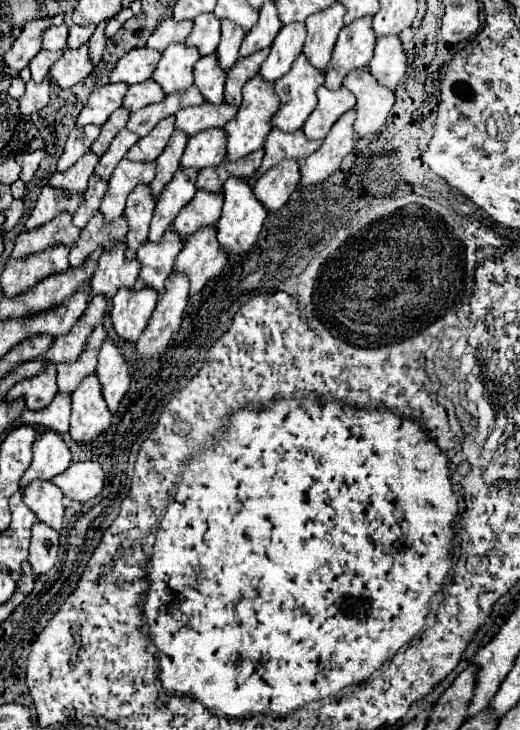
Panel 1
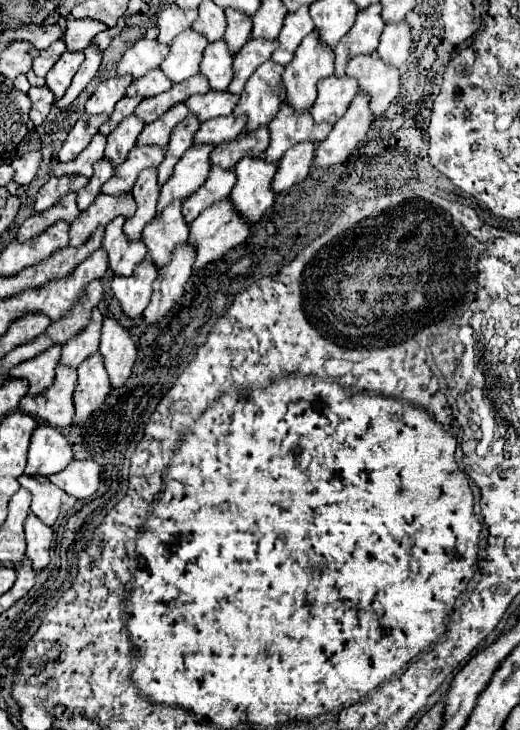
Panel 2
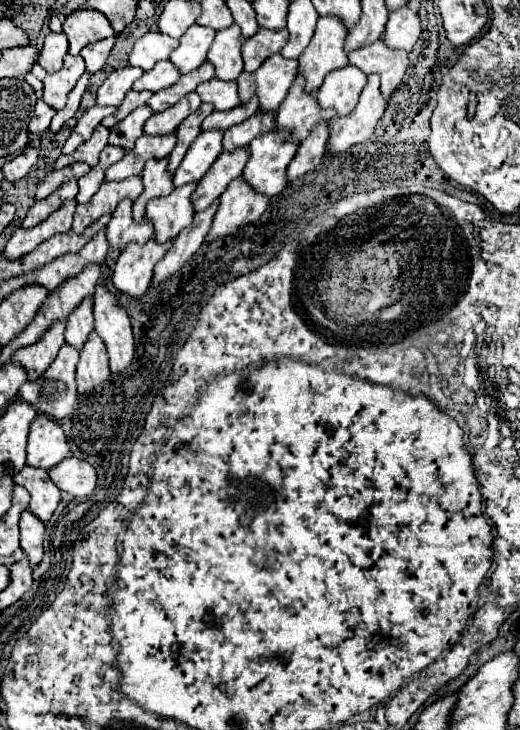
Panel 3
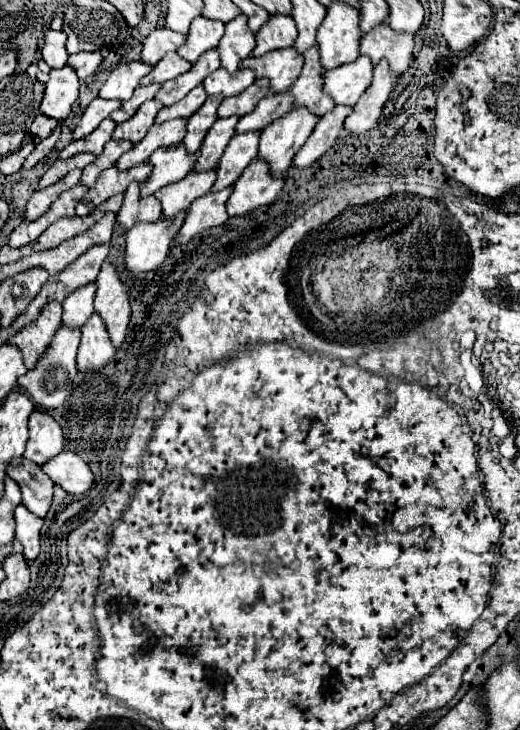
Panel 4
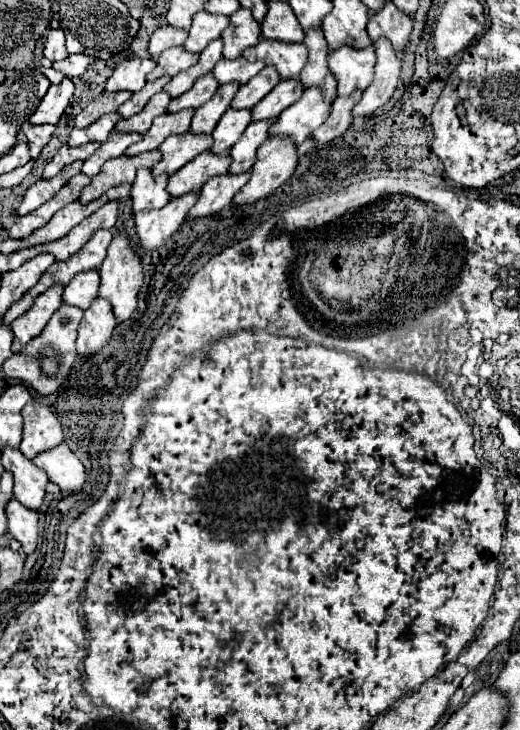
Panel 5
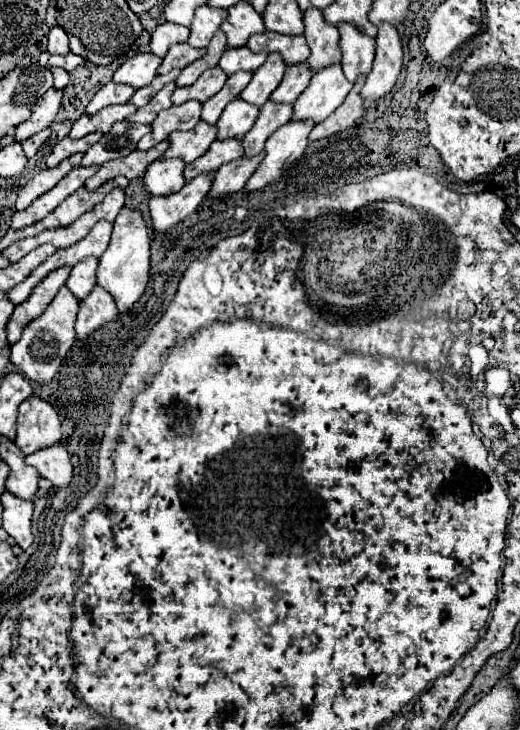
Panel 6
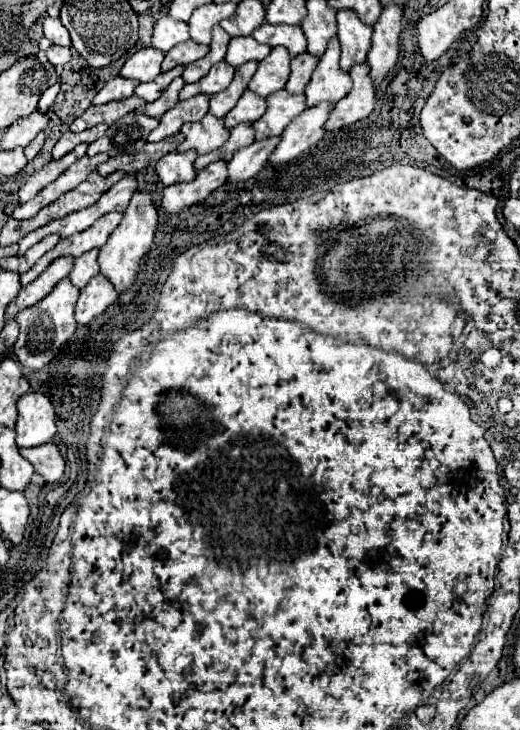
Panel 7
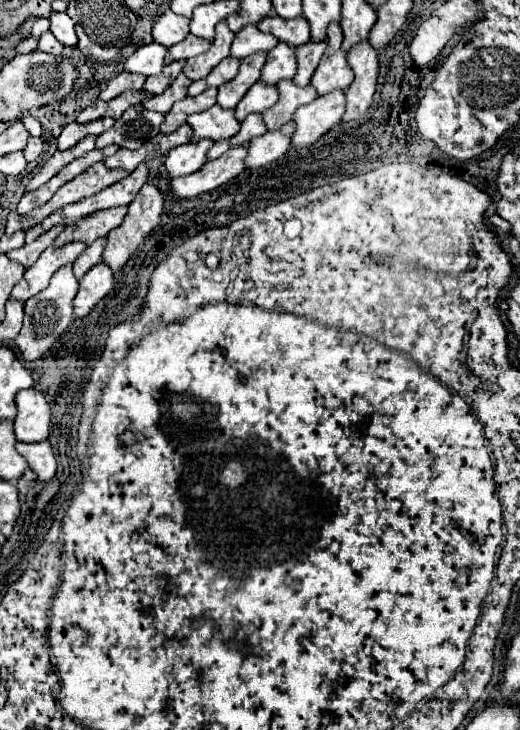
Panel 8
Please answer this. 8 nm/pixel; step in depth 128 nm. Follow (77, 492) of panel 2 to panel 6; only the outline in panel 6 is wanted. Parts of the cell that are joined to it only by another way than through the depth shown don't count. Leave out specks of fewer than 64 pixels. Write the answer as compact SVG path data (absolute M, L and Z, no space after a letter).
M62 444L38 450L36 454L26 456L26 464L34 466L42 478L50 480L56 488L64 488L72 482L74 466L70 462L70 454Z

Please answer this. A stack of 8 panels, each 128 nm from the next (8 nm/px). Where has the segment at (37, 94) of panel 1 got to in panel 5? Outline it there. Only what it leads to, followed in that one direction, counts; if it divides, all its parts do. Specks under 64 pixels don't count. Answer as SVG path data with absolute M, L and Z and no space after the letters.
M30 124L24 128L24 136L26 136L26 142L30 146L30 154L32 158L38 158L38 154L42 152L42 148L48 144L50 136L54 134L56 126L52 124Z

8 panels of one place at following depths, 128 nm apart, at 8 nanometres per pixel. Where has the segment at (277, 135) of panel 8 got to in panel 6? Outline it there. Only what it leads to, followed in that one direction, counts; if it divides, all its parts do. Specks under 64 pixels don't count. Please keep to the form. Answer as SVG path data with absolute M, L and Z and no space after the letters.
M260 152L256 158L238 158L236 162L230 162L228 166L216 170L208 198L242 190L244 184L248 182L248 178L254 174L258 164L262 162L262 158L264 158L264 152Z

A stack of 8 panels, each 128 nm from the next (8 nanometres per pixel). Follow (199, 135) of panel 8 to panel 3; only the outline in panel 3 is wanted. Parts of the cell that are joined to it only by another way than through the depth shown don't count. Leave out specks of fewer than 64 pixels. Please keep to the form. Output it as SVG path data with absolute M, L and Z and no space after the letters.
M166 158L164 160L152 160L146 162L142 170L142 184L144 192L140 194L138 202L134 204L134 222L144 220L144 208L152 198L162 198L174 190L172 176L166 172Z

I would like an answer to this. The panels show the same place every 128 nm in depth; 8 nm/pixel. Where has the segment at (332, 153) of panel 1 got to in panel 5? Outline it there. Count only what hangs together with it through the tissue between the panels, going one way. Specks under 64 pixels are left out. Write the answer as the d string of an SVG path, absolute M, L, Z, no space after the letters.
M386 38L376 42L376 74L368 90L364 90L362 100L354 106L352 116L372 116L374 110L384 106L394 94L400 80L400 58L392 50L392 44Z

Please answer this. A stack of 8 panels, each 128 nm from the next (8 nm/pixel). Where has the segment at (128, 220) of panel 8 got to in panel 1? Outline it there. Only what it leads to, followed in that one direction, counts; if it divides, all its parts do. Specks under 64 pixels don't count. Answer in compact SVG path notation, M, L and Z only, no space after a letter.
M106 338L106 342L100 348L96 374L102 384L102 396L108 404L108 410L112 414L116 414L124 394L130 388L130 374L128 374L124 356L120 354L120 350L114 346L114 342L110 338Z

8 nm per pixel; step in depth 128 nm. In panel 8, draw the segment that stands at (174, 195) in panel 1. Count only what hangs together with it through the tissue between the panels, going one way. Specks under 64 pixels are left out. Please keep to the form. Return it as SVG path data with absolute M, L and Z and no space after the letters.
M256 82L246 96L240 100L240 104L236 106L236 118L240 118L240 122L248 116L248 114L262 114L264 110L268 110L270 106L274 106L278 100L278 92L274 86L266 86L264 82Z

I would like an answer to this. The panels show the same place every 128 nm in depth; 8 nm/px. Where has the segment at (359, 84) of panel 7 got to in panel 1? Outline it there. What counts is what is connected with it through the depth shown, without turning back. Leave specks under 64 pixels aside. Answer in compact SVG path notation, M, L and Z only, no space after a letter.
M280 162L280 166L274 166L252 184L252 192L268 212L276 212L288 202L298 180L298 162Z

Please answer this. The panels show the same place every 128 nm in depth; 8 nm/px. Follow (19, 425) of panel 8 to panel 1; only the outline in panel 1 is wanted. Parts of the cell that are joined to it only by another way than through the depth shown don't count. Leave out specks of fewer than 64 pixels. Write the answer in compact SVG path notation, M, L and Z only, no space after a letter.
M50 430L44 432L34 442L32 450L34 450L34 460L20 480L20 494L24 494L24 490L30 486L30 482L52 480L54 476L58 476L72 464L66 442L62 440L60 434L54 434Z

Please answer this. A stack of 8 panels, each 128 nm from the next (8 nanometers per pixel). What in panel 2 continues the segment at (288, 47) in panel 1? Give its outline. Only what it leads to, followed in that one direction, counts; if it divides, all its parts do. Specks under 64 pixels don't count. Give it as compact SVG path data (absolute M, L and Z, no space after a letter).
M308 8L296 10L296 14L288 14L284 20L284 26L280 30L280 36L278 36L280 46L274 50L270 60L280 66L286 66L292 60L294 50L300 46L302 38L306 34L310 34L312 30L314 30L314 26L312 26L312 18L308 14Z

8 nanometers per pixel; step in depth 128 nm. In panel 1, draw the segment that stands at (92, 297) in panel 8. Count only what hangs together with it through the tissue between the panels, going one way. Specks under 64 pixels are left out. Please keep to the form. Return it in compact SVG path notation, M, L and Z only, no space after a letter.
M90 374L72 394L72 418L70 418L70 438L80 444L94 442L112 422L112 414L104 406L100 394L100 382L96 374Z

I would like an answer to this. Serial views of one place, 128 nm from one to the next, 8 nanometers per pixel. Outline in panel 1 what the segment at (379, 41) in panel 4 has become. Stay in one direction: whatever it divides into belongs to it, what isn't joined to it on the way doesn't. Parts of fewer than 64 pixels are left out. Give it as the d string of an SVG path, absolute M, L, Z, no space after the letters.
M356 70L344 78L344 88L348 88L356 96L356 120L354 132L356 138L366 138L376 134L394 104L394 92L376 86L376 80L368 70Z

